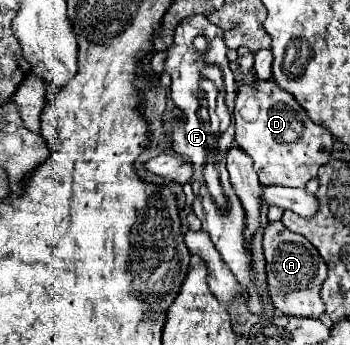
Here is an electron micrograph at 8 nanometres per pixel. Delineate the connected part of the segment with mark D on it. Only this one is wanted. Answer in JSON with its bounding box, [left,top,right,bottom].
[235,80,333,188]

